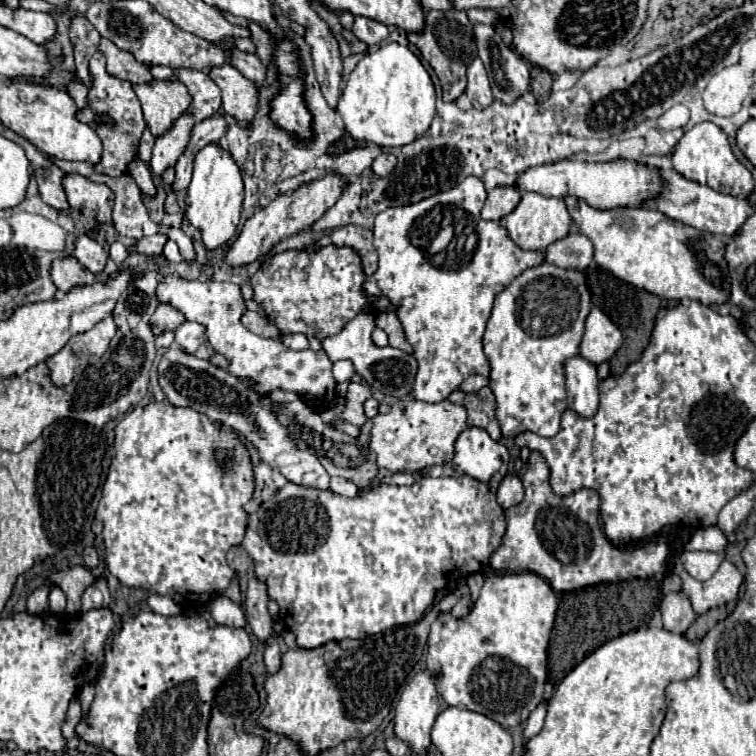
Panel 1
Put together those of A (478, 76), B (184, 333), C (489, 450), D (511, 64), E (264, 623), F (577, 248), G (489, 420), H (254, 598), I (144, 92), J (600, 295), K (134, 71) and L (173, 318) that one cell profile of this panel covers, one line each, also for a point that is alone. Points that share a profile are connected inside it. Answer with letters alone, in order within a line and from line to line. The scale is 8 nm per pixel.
A
B
C
D
E H
F
G
I
J
K
L

